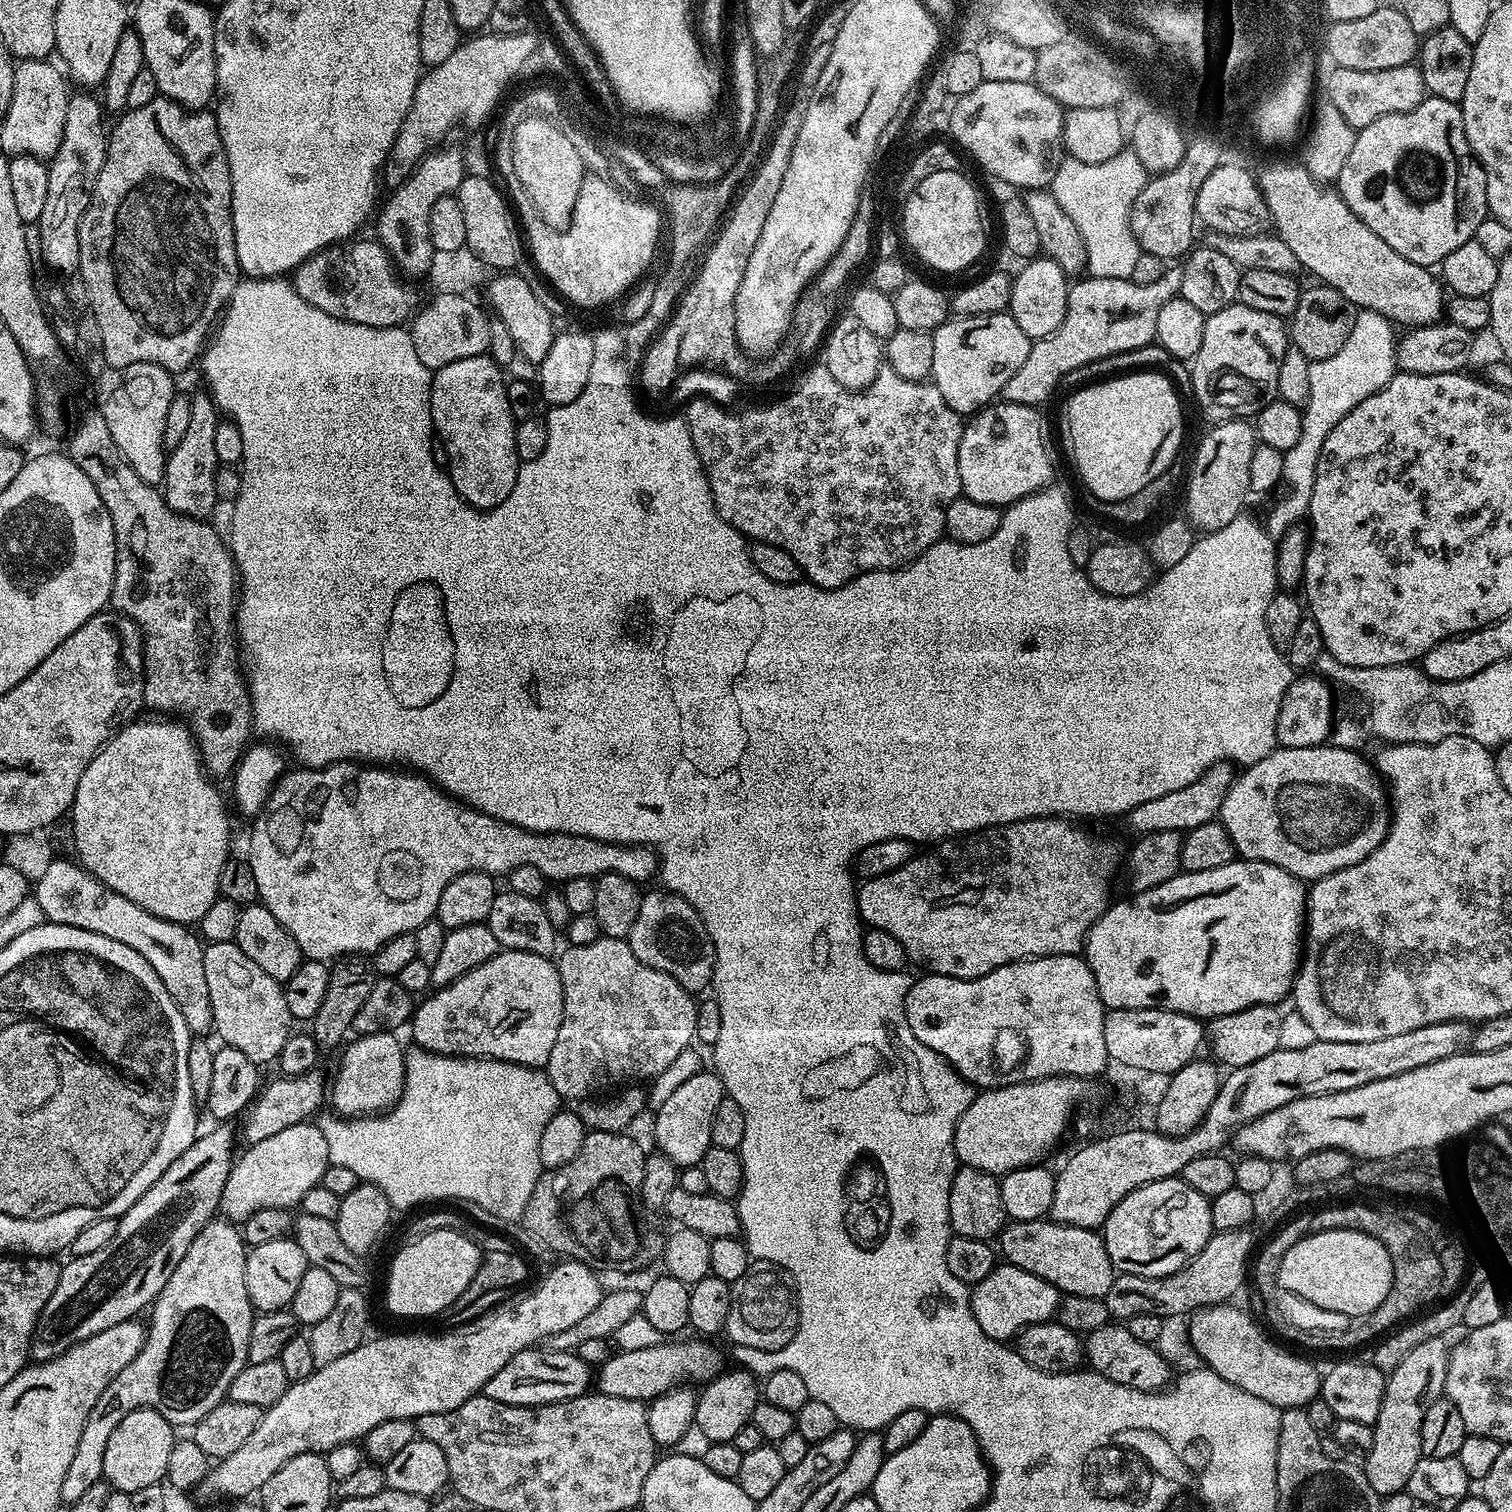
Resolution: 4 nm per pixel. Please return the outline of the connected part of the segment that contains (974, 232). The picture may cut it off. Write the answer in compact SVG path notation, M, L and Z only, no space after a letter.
M939 171L930 174L930 178L918 183L918 188L905 201L904 236L916 256L924 264L929 264L936 272L960 272L968 268L984 252L984 220L980 217L980 196L976 188L963 176L963 171Z

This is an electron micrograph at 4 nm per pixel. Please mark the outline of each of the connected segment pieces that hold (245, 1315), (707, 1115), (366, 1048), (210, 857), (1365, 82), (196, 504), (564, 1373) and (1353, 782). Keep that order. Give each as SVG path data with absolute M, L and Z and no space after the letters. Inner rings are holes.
M213 1218L205 1224L190 1242L190 1250L174 1266L174 1274L170 1274L170 1282L162 1286L162 1290L152 1301L152 1325L147 1325L144 1333L142 1350L125 1366L118 1375L102 1390L98 1402L90 1410L86 1418L86 1426L82 1426L82 1438L78 1438L78 1447L70 1466L66 1469L66 1478L62 1481L61 1501L65 1505L72 1504L88 1487L101 1483L104 1471L102 1458L106 1455L106 1442L110 1442L110 1434L114 1434L114 1426L139 1408L153 1408L162 1413L173 1426L191 1426L197 1424L214 1406L226 1399L230 1390L230 1382L238 1378L238 1370L248 1363L248 1347L250 1346L250 1330L254 1319L254 1309L246 1294L246 1258L248 1252L241 1229L234 1226L227 1218Z
M715 1071L696 1072L688 1076L664 1101L656 1112L656 1144L655 1147L670 1162L680 1168L699 1165L706 1150L712 1147L712 1123L714 1110L726 1099L724 1083Z
M375 1032L355 1037L343 1047L334 1082L330 1084L330 1104L339 1115L358 1118L389 1111L401 1098L405 1084L405 1047L391 1032Z
M152 718L156 720L133 719L125 723L124 728L115 733L112 739L100 749L100 752L86 766L86 774L82 774L82 782L78 782L78 790L74 794L74 802L70 809L70 821L73 824L75 855L81 868L85 868L98 882L105 884L114 894L122 894L122 898L130 898L142 910L150 910L158 918L166 918L175 924L185 926L195 925L214 906L220 896L218 878L222 875L222 866L230 859L228 847L232 844L232 828L228 825L228 808L220 797L220 792L215 788L213 777L204 770L200 763L200 751L196 749L196 740L188 725L176 718Z
M1415 63L1394 66L1390 70L1346 70L1333 67L1328 80L1327 99L1338 106L1338 114L1354 129L1370 126L1379 116L1402 114L1417 108L1426 99L1424 79Z
M207 391L191 393L190 422L182 442L167 453L162 481L164 501L179 516L208 518L218 507L215 494L215 474L221 467L218 454L214 454L214 430L218 423L218 409Z
M537 1346L514 1354L490 1382L486 1382L483 1395L494 1402L503 1404L521 1404L534 1408L538 1404L553 1404L570 1398L578 1398L589 1391L594 1380L593 1369L575 1352L563 1352L547 1346Z
M1327 743L1316 744L1312 748L1277 747L1276 751L1266 754L1266 758L1247 765L1241 771L1244 773L1241 776L1239 773L1233 779L1232 784L1228 788L1226 798L1222 798L1222 806L1220 807L1218 817L1220 825L1226 830L1226 834L1230 838L1230 842L1236 847L1237 857L1245 860L1261 860L1262 862L1273 864L1282 870L1286 870L1292 876L1298 877L1302 882L1315 882L1323 878L1326 874L1334 874L1346 866L1354 866L1358 862L1365 860L1370 854L1374 854L1374 850L1378 850L1380 843L1388 837L1390 816L1386 811L1385 785L1382 783L1381 777L1378 775L1375 767L1369 761L1367 764L1359 756L1360 754L1359 751L1350 748L1334 748Z

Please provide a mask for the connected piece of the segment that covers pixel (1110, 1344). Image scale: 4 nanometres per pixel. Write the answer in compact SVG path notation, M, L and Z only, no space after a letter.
M1123 1323L1103 1324L1098 1330L1087 1333L1083 1341L1087 1367L1099 1376L1105 1376L1110 1382L1118 1382L1143 1392L1159 1392L1169 1387L1173 1379L1174 1371L1168 1365L1167 1358L1159 1352L1161 1349L1146 1342L1138 1342L1138 1338L1134 1338L1134 1334L1130 1334Z

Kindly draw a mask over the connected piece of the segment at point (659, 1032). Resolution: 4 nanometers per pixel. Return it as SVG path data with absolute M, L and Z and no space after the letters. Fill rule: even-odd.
M601 938L590 942L590 946L565 949L558 959L564 995L562 1027L546 1065L548 1081L558 1090L561 1101L584 1102L621 1086L643 1085L643 1080L662 1075L687 1050L688 1043L696 1040L697 1001L693 993L670 978L670 974L662 974L662 970L654 970L646 966L646 962L638 962L627 939Z

